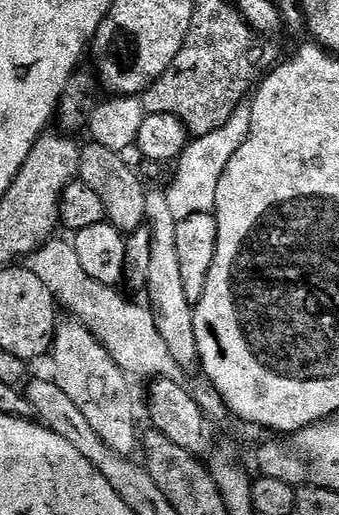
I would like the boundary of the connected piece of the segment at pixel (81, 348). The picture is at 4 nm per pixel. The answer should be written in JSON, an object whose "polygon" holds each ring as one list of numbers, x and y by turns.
{"polygon":[[67,320,57,324,50,353,27,362,27,376,55,383,87,417,88,423,100,433,103,441,115,447,119,454,133,454,138,441,138,419,144,411,143,402,141,405,136,399,126,373,114,365,111,354,96,341,94,335,78,320]]}

